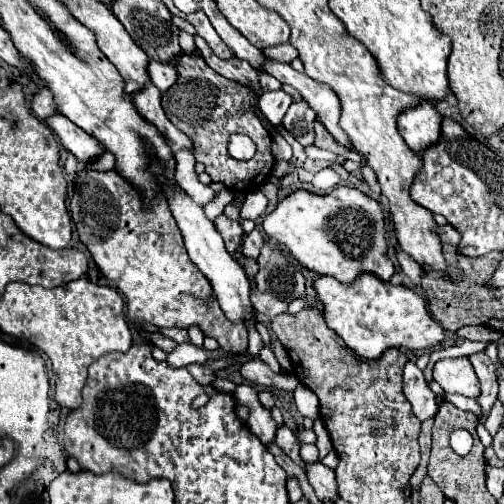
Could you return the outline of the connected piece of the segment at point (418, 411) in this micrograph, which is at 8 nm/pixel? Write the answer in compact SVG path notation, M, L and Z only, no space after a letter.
M408 361L404 367L404 395L410 401L412 411L420 421L436 415L438 411L436 395L428 387L422 371L416 367L414 361Z

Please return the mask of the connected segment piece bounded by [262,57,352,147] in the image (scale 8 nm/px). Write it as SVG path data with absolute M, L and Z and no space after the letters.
M264 57L262 61L262 69L266 73L270 73L272 77L276 77L280 83L294 87L304 101L318 113L318 119L324 123L324 127L332 133L332 137L344 145L344 147L352 147L350 141L346 139L346 135L342 133L342 129L338 127L338 117L340 117L340 103L334 95L334 91L322 83L316 83L314 79L310 79L304 73L294 71L288 63L278 63L270 57Z

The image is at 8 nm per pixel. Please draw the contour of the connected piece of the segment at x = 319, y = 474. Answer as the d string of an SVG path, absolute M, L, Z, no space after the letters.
M316 461L316 463L304 463L304 471L306 471L306 477L308 477L310 485L314 487L318 499L322 499L322 501L336 499L338 487L336 487L336 475L332 469L328 469L320 461Z

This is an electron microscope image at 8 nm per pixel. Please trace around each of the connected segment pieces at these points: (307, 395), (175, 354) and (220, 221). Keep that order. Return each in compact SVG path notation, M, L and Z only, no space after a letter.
M298 385L294 389L294 403L300 411L300 415L310 417L310 419L318 419L320 417L320 403L314 391L310 391L306 385Z
M182 343L182 345L176 345L176 349L168 355L166 361L172 367L180 367L180 363L200 363L200 365L206 365L208 357L206 357L204 349L192 345L192 343Z
M222 213L222 215L218 215L216 219L214 219L214 225L216 225L216 229L218 229L218 233L222 235L222 239L224 239L224 243L226 243L226 249L230 251L230 253L234 253L236 249L238 249L238 243L240 243L240 237L242 237L242 227L238 225L238 221L232 221L230 217L226 217L226 213Z

